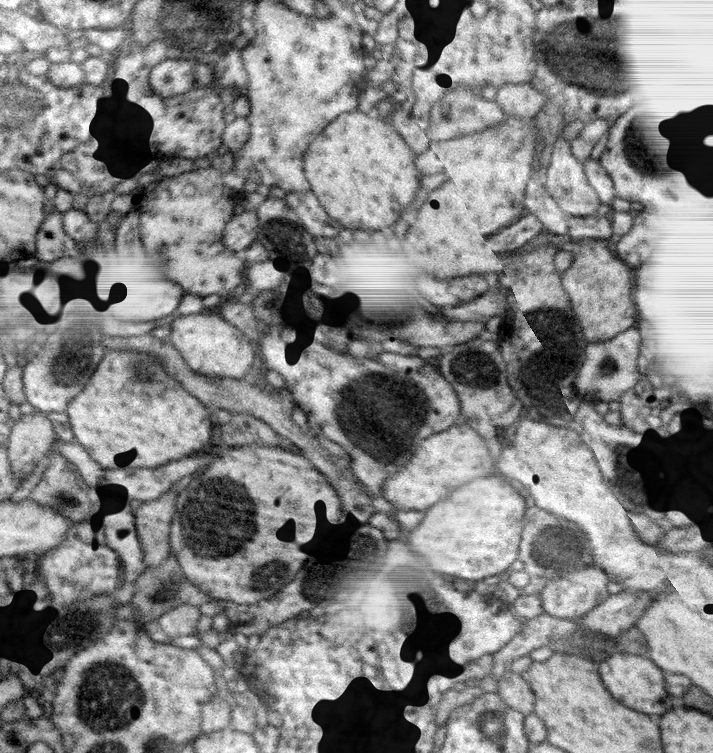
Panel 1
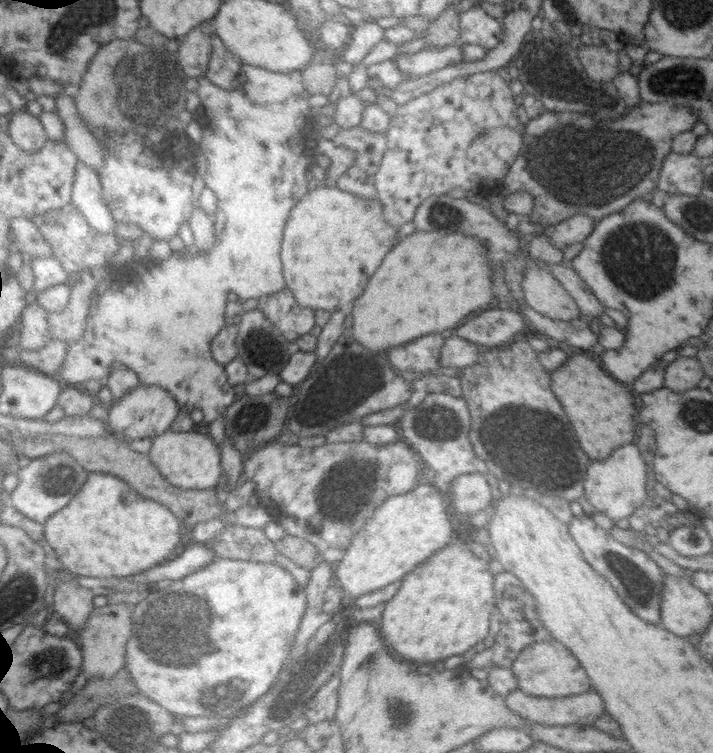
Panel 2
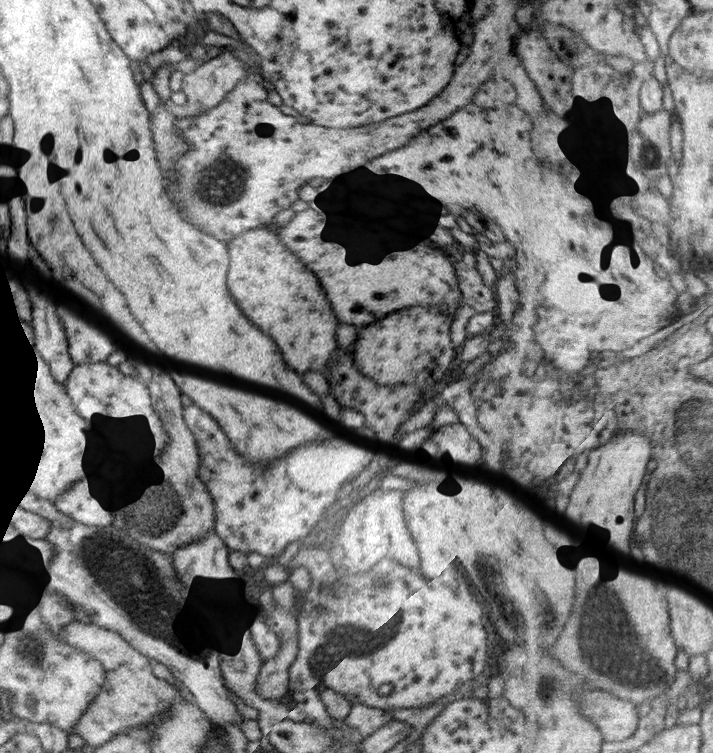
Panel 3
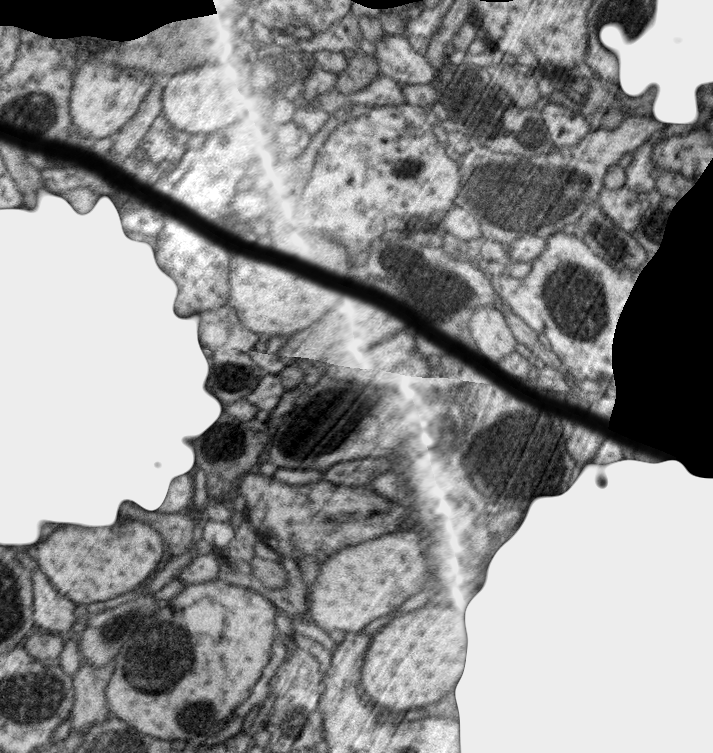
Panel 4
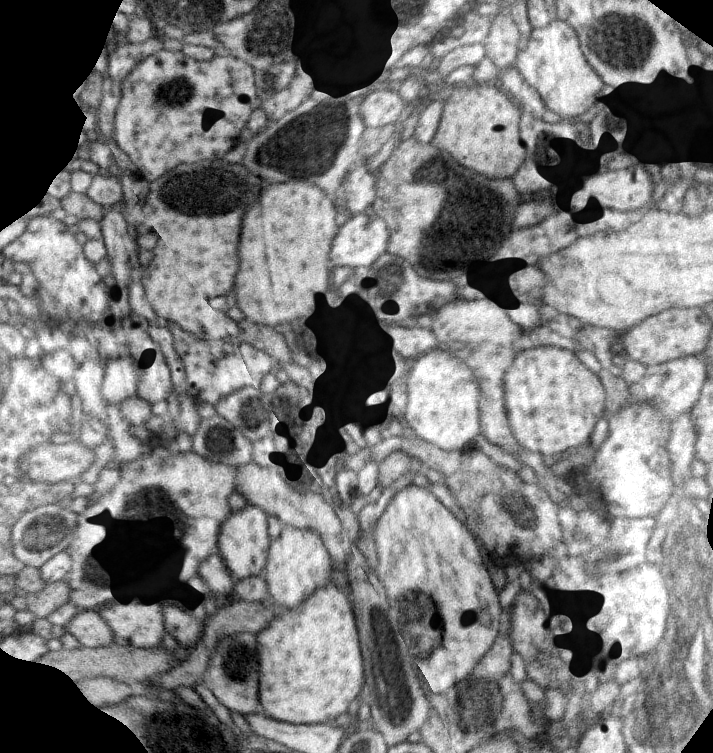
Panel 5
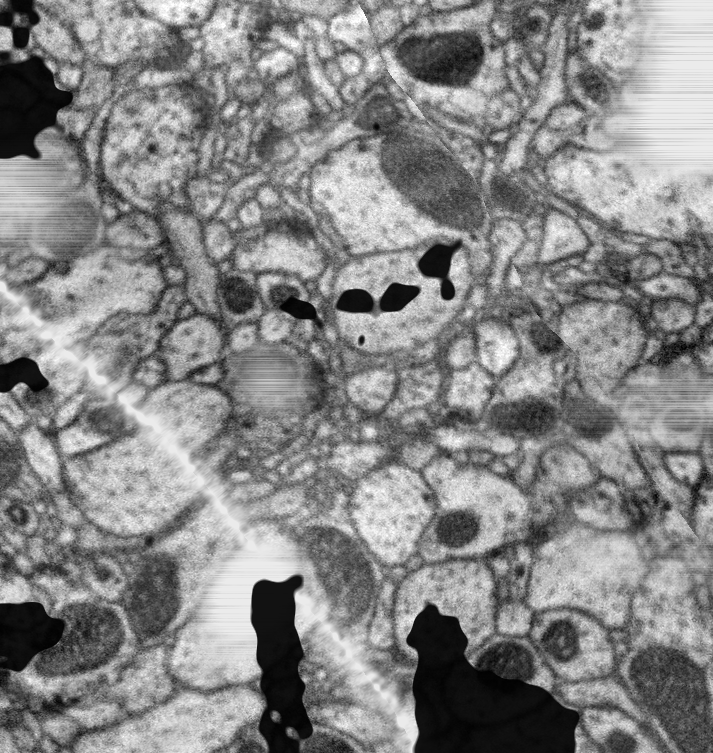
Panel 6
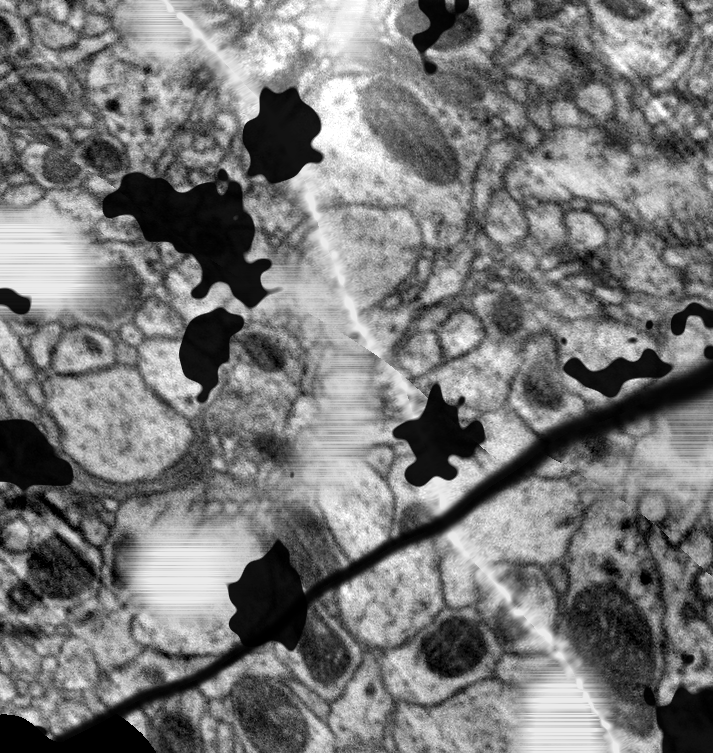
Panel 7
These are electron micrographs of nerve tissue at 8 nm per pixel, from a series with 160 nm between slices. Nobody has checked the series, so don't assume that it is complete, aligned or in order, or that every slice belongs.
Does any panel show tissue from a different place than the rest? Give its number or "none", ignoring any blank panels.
3

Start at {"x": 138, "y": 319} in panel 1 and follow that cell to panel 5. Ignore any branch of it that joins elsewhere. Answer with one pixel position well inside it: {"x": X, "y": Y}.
{"x": 246, "y": 538}

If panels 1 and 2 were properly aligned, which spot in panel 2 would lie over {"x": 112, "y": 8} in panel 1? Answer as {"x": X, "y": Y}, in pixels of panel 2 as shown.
{"x": 70, "y": 62}

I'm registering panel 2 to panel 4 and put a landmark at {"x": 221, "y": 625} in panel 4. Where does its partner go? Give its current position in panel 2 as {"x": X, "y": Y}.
{"x": 240, "y": 609}

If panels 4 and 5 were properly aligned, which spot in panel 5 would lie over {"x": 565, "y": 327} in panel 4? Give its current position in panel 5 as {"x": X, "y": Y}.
{"x": 409, "y": 25}

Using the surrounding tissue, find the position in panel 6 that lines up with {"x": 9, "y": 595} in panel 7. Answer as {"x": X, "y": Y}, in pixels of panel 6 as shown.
{"x": 35, "y": 669}

